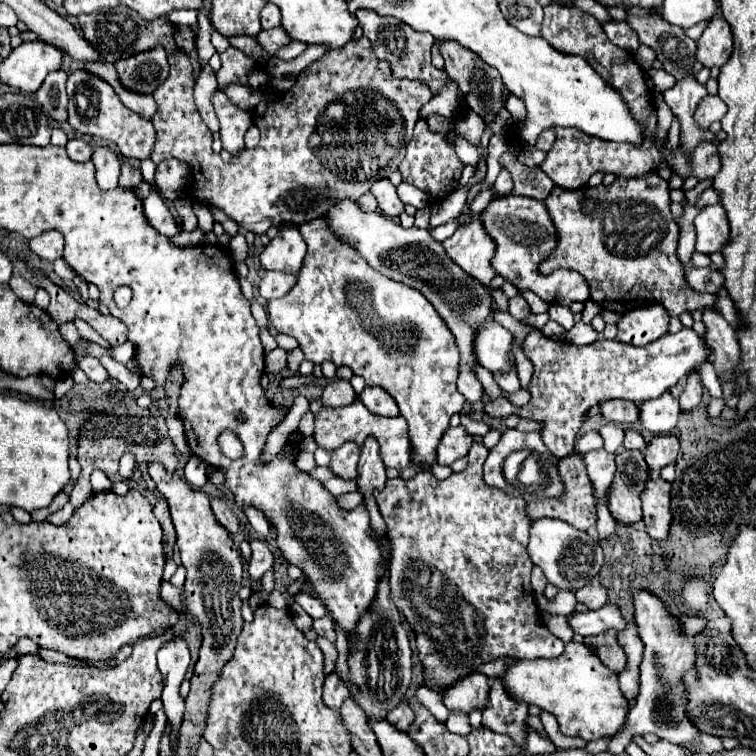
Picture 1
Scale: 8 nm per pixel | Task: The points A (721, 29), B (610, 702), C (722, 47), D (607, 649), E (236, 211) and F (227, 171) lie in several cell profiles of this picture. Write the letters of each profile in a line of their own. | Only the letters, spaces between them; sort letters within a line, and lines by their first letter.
A C
B
D
E F

